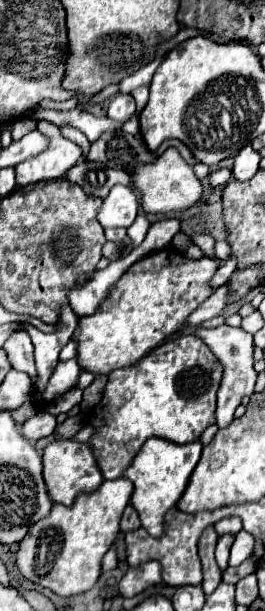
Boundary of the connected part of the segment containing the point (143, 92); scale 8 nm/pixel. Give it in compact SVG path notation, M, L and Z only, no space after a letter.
M139 86L131 92L131 96L135 98L137 102L137 112L143 112L143 108L147 106L147 100L149 100L149 86Z

